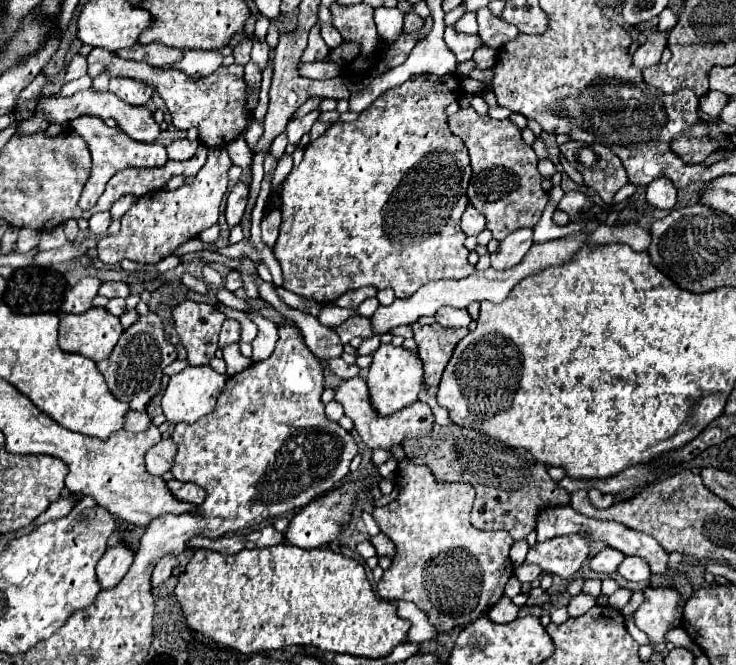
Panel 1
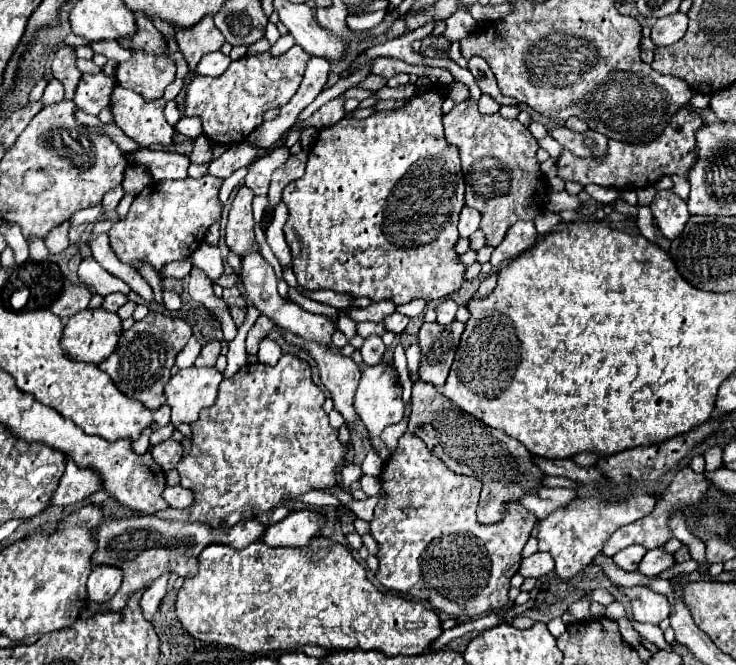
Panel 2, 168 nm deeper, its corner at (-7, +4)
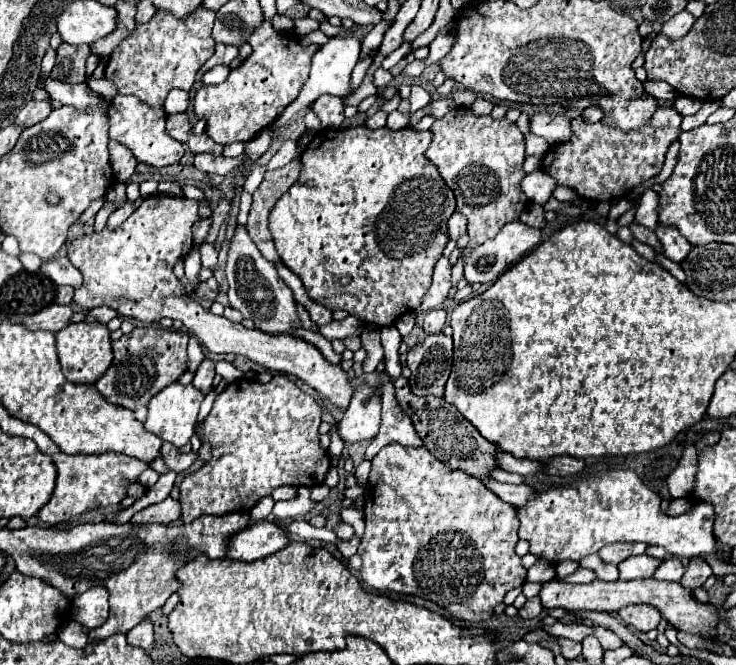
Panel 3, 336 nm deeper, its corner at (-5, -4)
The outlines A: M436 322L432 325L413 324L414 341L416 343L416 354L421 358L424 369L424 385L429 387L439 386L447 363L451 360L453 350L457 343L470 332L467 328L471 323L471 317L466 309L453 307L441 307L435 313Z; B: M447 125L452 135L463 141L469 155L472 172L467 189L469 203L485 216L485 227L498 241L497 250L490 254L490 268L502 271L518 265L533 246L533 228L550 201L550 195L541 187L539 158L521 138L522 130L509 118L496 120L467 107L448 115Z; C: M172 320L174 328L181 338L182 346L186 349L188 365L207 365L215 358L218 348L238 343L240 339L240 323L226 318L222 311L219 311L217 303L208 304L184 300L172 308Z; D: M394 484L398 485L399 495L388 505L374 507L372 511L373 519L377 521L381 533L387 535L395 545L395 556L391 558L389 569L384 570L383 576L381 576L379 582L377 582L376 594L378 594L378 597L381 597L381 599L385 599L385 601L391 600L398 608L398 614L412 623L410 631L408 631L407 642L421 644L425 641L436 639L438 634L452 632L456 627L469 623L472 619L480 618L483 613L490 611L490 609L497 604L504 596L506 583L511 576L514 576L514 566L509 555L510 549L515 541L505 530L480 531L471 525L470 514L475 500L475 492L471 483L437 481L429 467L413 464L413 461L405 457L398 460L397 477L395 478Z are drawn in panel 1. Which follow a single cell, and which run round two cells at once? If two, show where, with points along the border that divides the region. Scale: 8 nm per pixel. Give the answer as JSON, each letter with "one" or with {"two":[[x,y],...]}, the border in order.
{"A":{"two":[[435,322],[446,327],[466,327]]},"B":{"two":[[532,228],[522,227],[512,230],[498,242]]},"C":{"two":[[226,318],[218,332],[217,343],[220,347]]},"D":{"two":[[391,600],[401,599],[414,602],[427,615],[428,620],[438,633]]}}

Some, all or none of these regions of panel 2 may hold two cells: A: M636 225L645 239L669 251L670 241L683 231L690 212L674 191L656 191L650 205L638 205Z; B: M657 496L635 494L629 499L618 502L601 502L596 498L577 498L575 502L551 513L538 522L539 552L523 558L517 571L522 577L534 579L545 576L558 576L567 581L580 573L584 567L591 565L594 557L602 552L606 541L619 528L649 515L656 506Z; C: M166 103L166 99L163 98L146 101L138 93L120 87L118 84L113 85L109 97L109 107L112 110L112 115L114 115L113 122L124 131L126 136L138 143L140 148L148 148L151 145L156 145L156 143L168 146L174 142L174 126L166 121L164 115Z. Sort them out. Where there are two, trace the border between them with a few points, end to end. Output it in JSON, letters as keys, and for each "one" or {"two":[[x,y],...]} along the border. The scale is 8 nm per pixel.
{"A":{"two":[[649,205],[654,225],[671,239]]},"B":{"two":[[539,552],[546,551],[552,557],[554,562],[553,573]]},"C":"one"}

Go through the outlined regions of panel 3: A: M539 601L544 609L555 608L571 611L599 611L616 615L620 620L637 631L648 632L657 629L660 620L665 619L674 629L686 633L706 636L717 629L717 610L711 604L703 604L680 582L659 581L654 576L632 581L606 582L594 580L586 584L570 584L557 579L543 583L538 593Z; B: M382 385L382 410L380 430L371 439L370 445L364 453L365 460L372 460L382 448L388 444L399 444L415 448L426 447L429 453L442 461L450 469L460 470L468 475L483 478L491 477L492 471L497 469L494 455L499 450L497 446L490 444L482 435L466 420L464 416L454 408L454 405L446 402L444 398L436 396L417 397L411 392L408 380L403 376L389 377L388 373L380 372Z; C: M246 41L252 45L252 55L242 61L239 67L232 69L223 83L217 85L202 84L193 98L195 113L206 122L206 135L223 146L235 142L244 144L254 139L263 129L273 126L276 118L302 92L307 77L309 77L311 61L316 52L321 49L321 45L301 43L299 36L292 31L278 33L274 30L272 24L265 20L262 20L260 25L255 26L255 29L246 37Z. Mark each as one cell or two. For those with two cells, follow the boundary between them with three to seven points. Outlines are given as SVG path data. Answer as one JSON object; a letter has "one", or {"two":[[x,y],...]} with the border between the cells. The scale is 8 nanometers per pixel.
{"A":{"two":[[616,614],[622,606],[646,603],[652,605],[663,618]]},"B":{"two":[[389,377],[394,399],[410,419],[423,445]]},"C":"one"}

